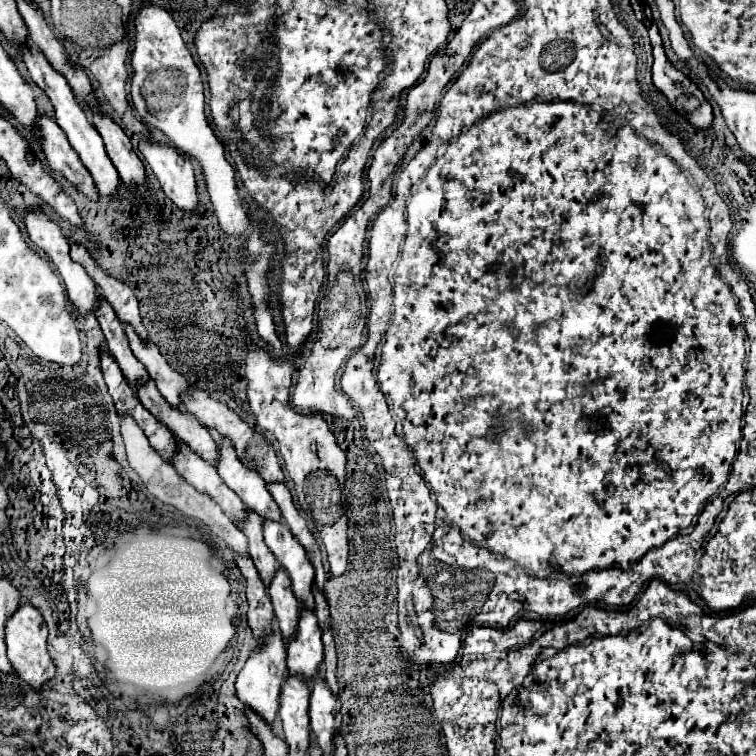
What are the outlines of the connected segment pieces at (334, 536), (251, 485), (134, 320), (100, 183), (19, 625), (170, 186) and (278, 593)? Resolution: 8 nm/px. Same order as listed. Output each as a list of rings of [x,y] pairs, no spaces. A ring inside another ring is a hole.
[[[345,514],[331,526],[323,526],[319,530],[319,536],[327,548],[329,564],[331,564],[331,574],[337,578],[345,572],[348,560],[348,526],[349,522]]]
[[[221,442],[221,462],[217,466],[219,476],[225,480],[225,484],[235,490],[235,494],[245,502],[245,506],[253,512],[257,512],[265,520],[283,522],[281,510],[277,502],[273,502],[273,496],[267,490],[267,484],[261,480],[261,476],[247,468],[237,456],[233,446],[229,442]]]
[[[71,244],[71,258],[81,264],[85,268],[85,272],[93,278],[97,290],[101,296],[105,296],[105,300],[113,306],[117,318],[121,320],[121,324],[131,324],[141,342],[145,344],[147,342],[147,334],[145,334],[145,328],[141,324],[141,318],[139,318],[139,308],[137,308],[137,300],[133,298],[133,292],[123,284],[123,282],[117,282],[115,278],[107,276],[105,270],[101,270],[89,256],[89,252],[83,248],[83,246],[77,246],[77,244]]]
[[[31,48],[31,50],[25,52],[23,62],[25,62],[25,66],[27,66],[29,74],[31,74],[31,80],[49,96],[49,100],[51,100],[51,104],[53,104],[53,108],[55,108],[57,124],[59,124],[61,130],[67,134],[67,138],[69,138],[73,150],[79,154],[79,160],[85,164],[85,168],[87,168],[89,174],[93,176],[93,182],[95,182],[99,194],[105,196],[105,198],[115,198],[115,196],[119,194],[119,186],[121,186],[119,174],[117,174],[115,166],[111,164],[111,160],[109,160],[109,156],[107,156],[107,152],[105,152],[103,138],[99,136],[97,128],[89,122],[87,114],[81,110],[81,106],[77,106],[77,102],[73,102],[73,92],[69,92],[69,84],[65,82],[65,78],[61,78],[61,74],[57,74],[57,72],[49,66],[49,62],[45,62],[45,56],[43,56],[39,50],[35,50],[35,48]]]
[[[21,602],[19,608],[13,612],[13,616],[5,624],[5,644],[7,644],[7,658],[13,666],[13,670],[35,690],[39,690],[47,680],[53,678],[55,666],[47,654],[47,626],[43,622],[43,616],[37,608],[33,608],[29,602]]]
[[[141,142],[139,150],[145,162],[151,166],[157,176],[165,196],[183,212],[193,214],[197,210],[197,192],[195,192],[195,176],[189,158],[175,148]]]
[[[277,570],[273,582],[269,584],[267,590],[269,590],[269,598],[275,608],[277,628],[281,632],[285,644],[289,644],[297,630],[301,608],[299,608],[297,598],[293,598],[293,592],[289,590],[289,578],[287,578],[285,570]]]

